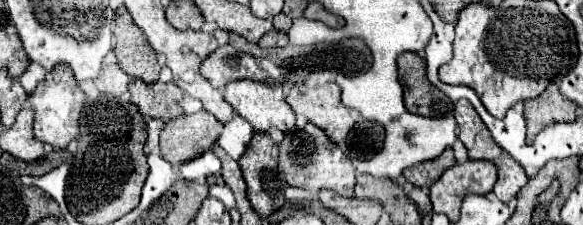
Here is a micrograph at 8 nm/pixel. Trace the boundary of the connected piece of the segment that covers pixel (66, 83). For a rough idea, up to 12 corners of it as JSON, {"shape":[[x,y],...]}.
{"shape":[[59,63],[29,95],[33,135],[57,149],[79,137],[85,95]]}

